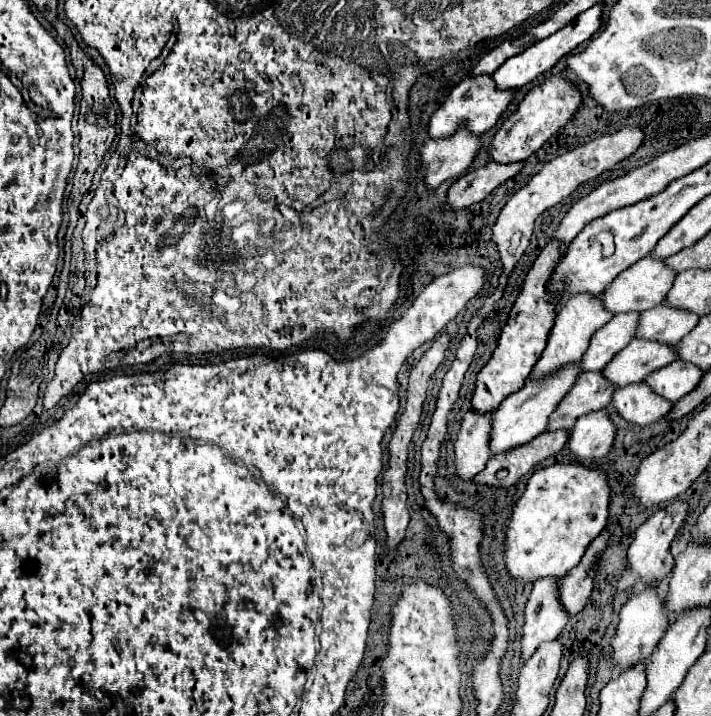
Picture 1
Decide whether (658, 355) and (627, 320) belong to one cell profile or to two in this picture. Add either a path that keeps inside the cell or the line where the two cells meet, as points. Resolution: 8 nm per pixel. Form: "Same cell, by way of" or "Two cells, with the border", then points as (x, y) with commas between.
Two cells, with the border (603, 371), (610, 363), (610, 360), (637, 337)

